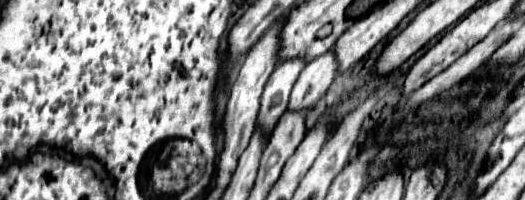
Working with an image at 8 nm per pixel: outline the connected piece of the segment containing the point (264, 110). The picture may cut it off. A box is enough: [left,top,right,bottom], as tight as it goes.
[257,58,305,134]

